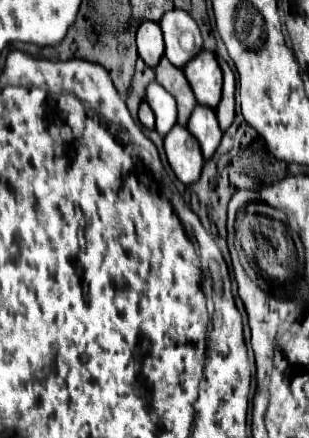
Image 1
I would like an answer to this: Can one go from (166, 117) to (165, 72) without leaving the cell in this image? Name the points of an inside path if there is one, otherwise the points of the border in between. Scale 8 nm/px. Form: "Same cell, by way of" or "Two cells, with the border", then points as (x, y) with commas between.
Two cells, with the border (155, 80), (175, 98), (177, 124)

